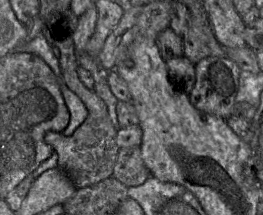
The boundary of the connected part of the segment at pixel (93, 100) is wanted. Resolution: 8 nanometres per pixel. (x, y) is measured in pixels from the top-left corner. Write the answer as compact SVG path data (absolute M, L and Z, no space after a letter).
M77 69L68 72L62 71L61 74L67 87L84 102L88 110L88 117L72 135L64 136L62 133L50 132L46 136L46 142L58 155L57 167L68 175L77 189L82 189L112 177L120 150L116 143L117 130L109 118L105 103L94 91L84 86L79 79Z

